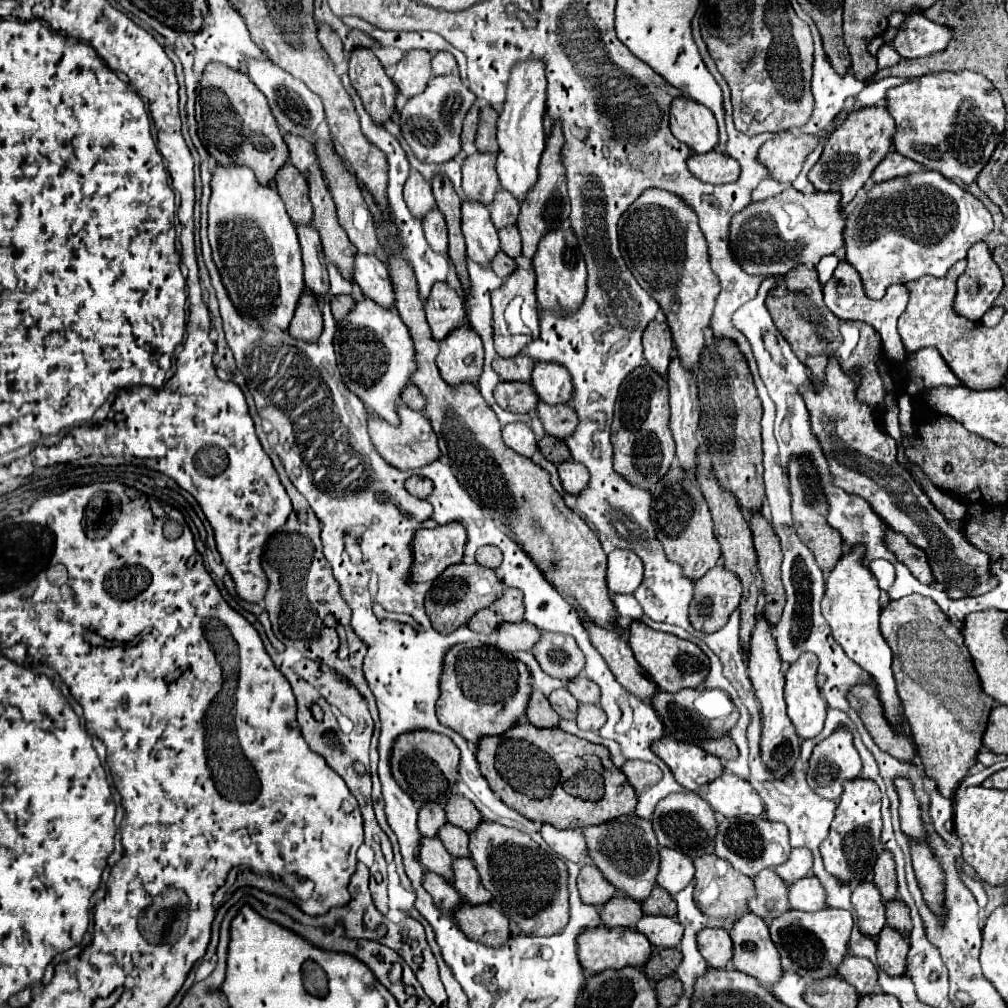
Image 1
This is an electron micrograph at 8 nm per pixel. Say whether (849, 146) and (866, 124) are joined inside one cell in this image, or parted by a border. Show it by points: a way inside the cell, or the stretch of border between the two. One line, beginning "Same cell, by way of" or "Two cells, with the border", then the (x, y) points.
Same cell, by way of (855, 133)

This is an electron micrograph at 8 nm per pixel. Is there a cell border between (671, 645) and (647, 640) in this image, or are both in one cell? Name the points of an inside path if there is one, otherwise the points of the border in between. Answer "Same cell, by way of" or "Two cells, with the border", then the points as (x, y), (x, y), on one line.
Same cell, by way of (662, 636)

